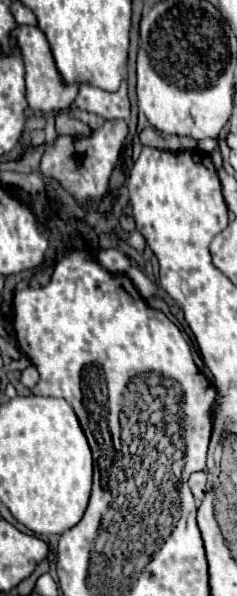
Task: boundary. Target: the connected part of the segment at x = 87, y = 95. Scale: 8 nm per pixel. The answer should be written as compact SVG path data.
M127 81L121 83L119 91L109 93L91 83L83 83L79 95L75 99L75 107L81 111L95 113L103 119L129 119L129 97L127 97Z

